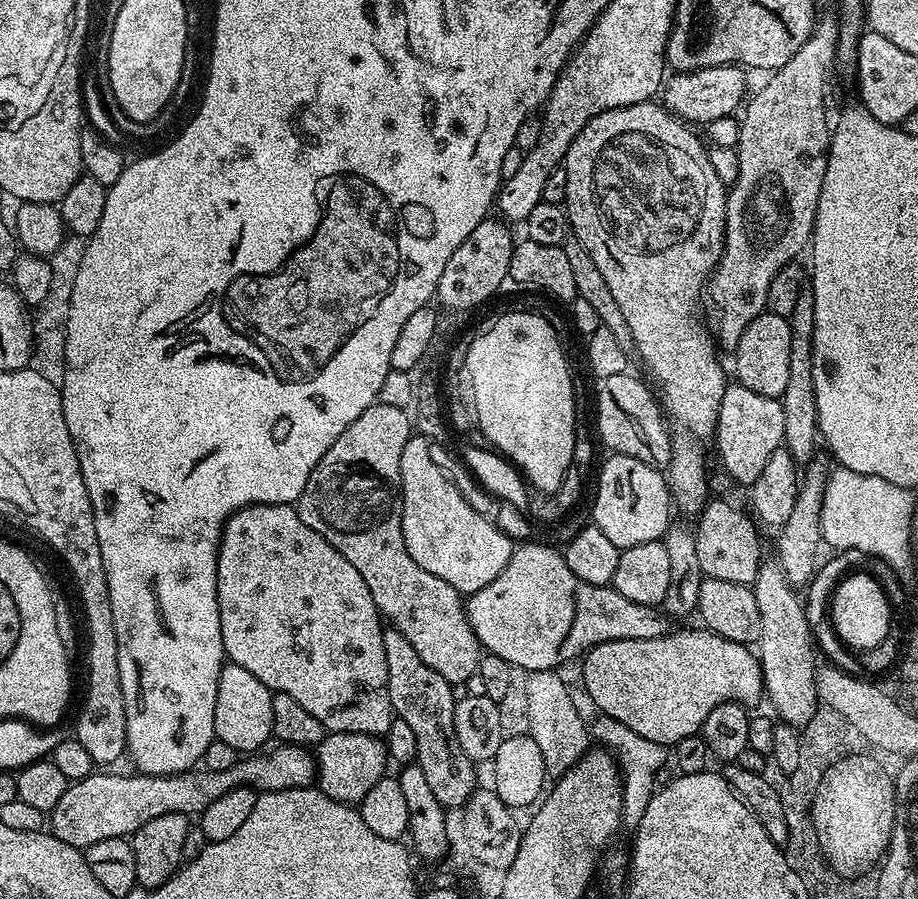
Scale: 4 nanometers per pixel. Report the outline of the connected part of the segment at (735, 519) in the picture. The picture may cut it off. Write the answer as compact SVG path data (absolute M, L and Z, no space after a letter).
M712 498L698 513L694 531L698 562L705 576L722 578L722 582L738 582L746 585L751 585L755 580L762 563L759 532L761 529L757 521L747 511L745 512L740 508L735 508L732 504L727 504L724 500Z

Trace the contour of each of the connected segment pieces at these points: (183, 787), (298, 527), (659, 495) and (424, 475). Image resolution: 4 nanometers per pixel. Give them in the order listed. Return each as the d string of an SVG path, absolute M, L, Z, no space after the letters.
M280 744L273 752L248 754L237 759L230 770L210 770L203 766L173 776L111 776L111 771L100 770L85 780L69 783L66 794L50 814L50 831L62 842L78 849L94 846L102 838L131 837L150 818L162 814L182 814L192 818L205 812L210 802L218 802L222 794L235 788L254 788L257 793L281 792L291 788L310 788L316 784L316 758L309 749L293 744Z
M249 504L246 508L239 508L224 524L224 532L220 536L220 549L216 563L218 574L218 618L222 630L222 646L224 655L231 663L242 666L242 670L250 670L258 682L272 689L273 693L290 694L309 714L314 714L318 722L328 732L357 732L367 736L387 737L390 722L394 718L392 703L388 697L388 671L386 670L386 646L382 646L385 625L378 606L376 594L366 586L366 578L322 538L306 522L302 522L300 513L290 504Z
M619 454L609 457L600 468L600 481L592 500L591 523L621 550L642 546L642 542L663 541L674 513L665 473L646 462L638 462L638 458Z
M413 434L402 450L402 466L400 467L400 497L402 498L402 534L406 538L406 550L410 550L410 558L422 566L422 570L430 570L442 582L450 582L454 590L462 594L471 594L482 590L482 586L490 586L498 574L510 562L514 541L500 528L495 528L480 512L472 509L472 504L448 481L448 476L436 465L432 457L433 445L419 434Z

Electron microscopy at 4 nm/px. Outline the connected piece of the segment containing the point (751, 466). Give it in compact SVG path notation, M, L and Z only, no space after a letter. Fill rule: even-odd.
M738 382L729 383L728 389L722 394L722 406L718 406L714 437L716 452L720 455L725 474L744 486L751 486L758 474L762 474L766 462L770 462L770 454L774 454L774 450L781 448L783 443L784 427L779 399L766 394L754 394L754 390Z

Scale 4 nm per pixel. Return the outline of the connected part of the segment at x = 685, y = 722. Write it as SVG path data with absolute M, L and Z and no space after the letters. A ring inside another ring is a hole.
M695 626L689 632L669 631L667 634L658 638L634 638L633 640L615 640L614 642L602 642L589 648L583 657L584 676L586 689L590 692L591 703L597 705L599 711L622 722L623 726L628 726L635 734L640 734L643 738L648 738L652 742L658 742L667 746L675 746L682 738L697 735L703 729L706 722L706 714L710 714L710 710L714 710L714 706L725 704L728 700L734 700L737 704L752 706L759 696L765 695L764 687L764 671L760 668L759 655L749 645L739 644L738 642L730 642L726 638L722 638L718 634L709 632L703 627Z

